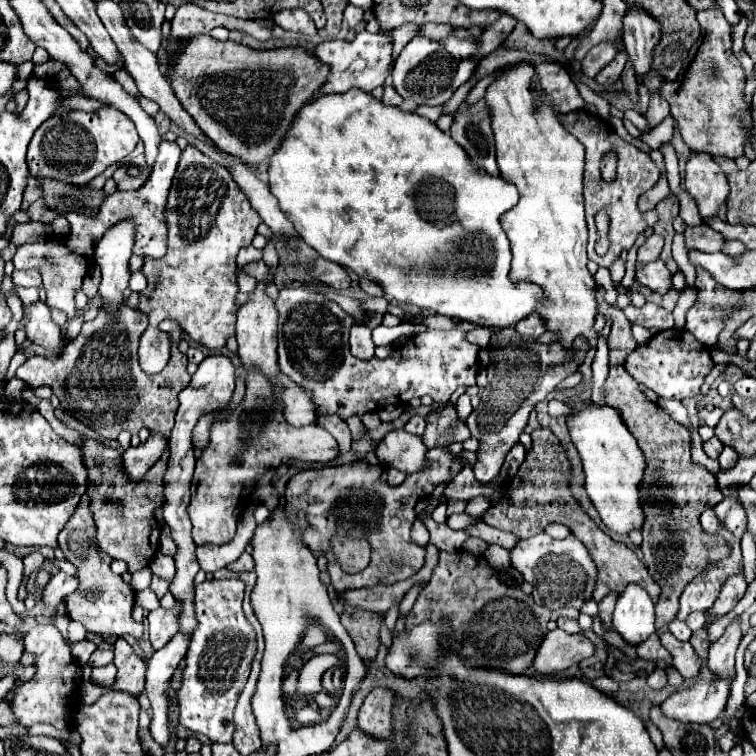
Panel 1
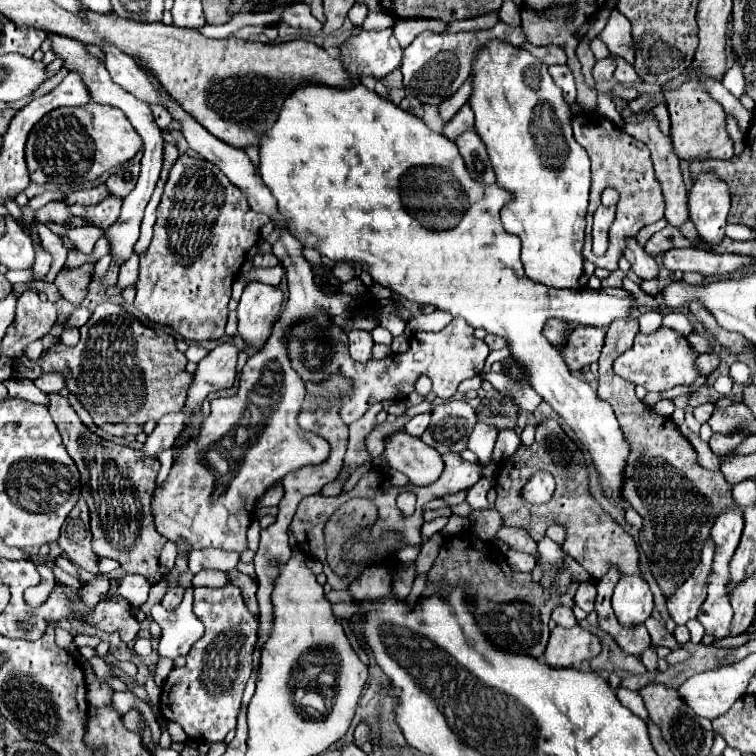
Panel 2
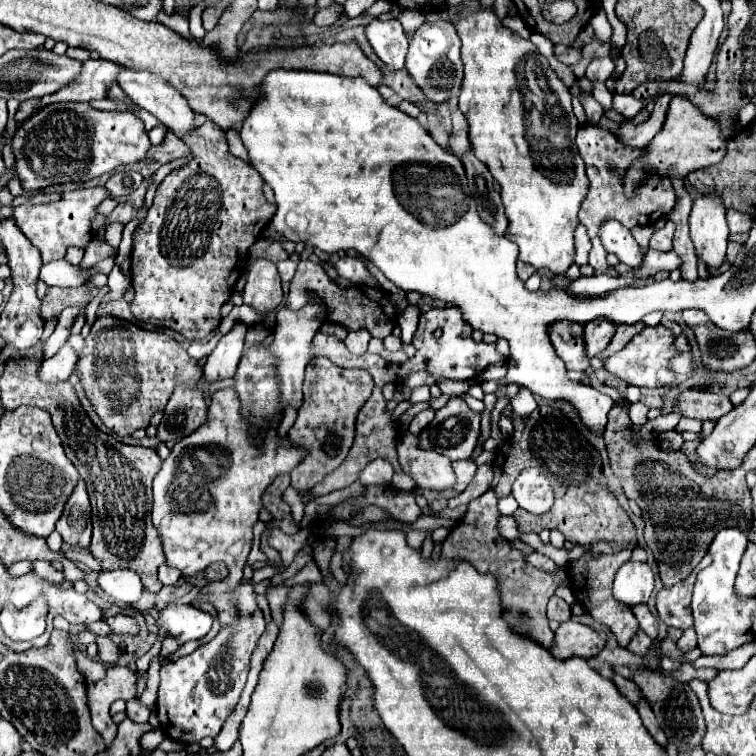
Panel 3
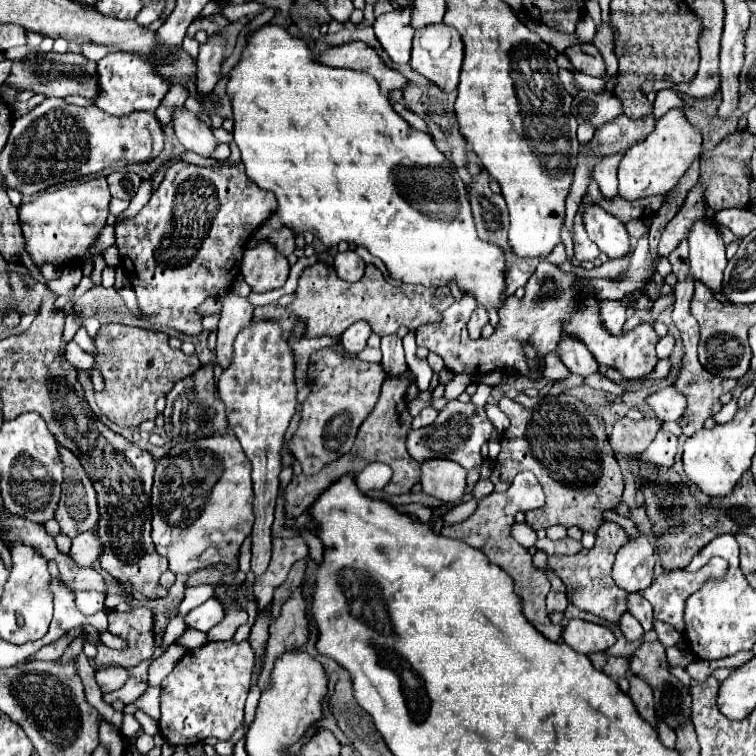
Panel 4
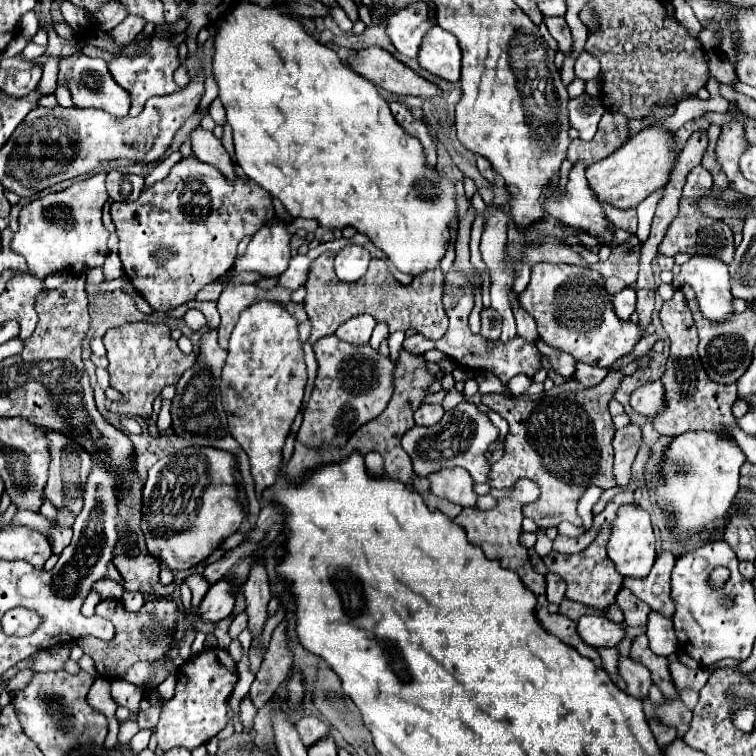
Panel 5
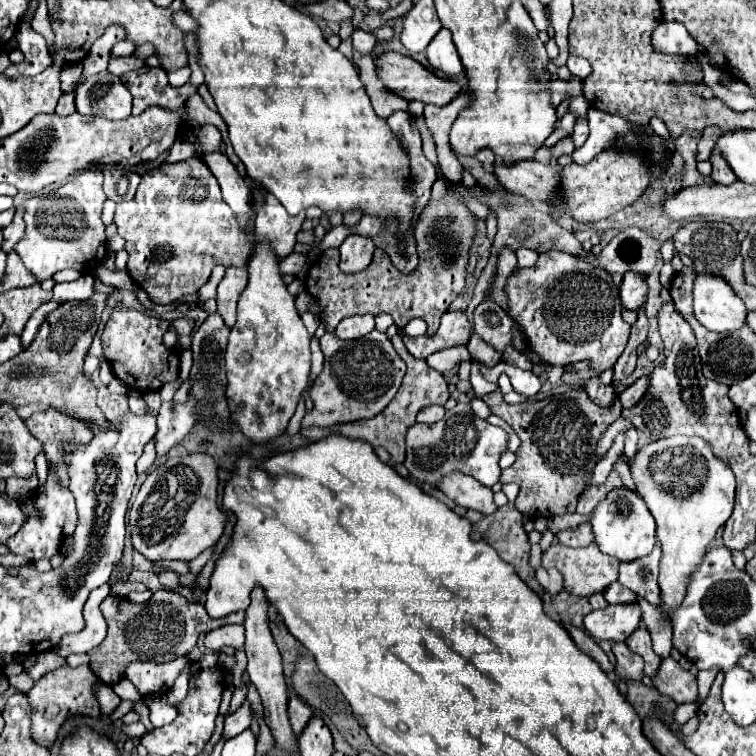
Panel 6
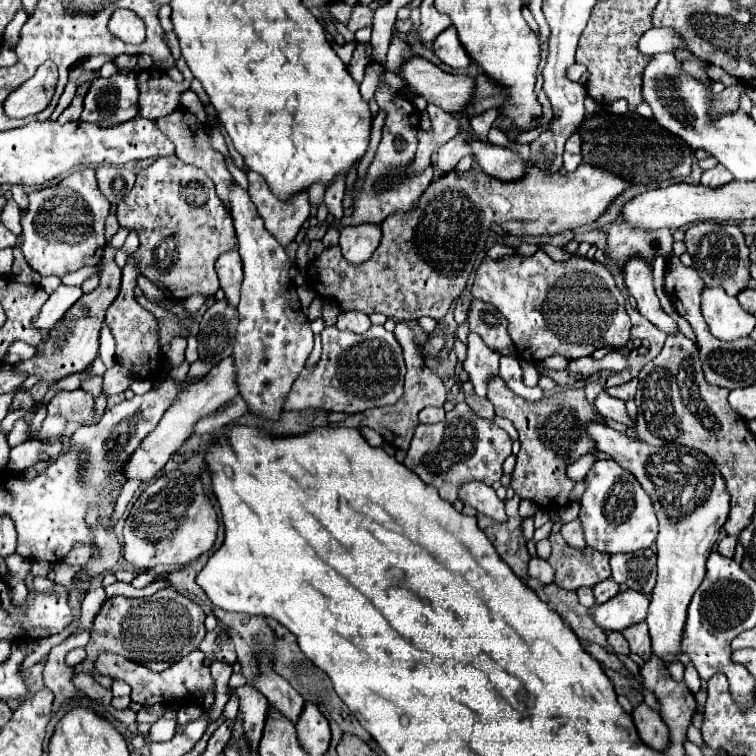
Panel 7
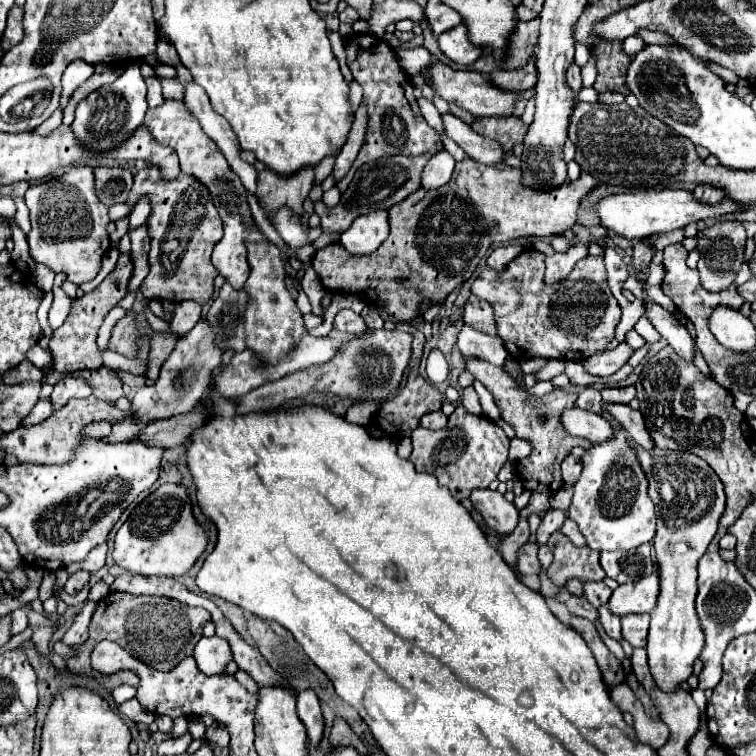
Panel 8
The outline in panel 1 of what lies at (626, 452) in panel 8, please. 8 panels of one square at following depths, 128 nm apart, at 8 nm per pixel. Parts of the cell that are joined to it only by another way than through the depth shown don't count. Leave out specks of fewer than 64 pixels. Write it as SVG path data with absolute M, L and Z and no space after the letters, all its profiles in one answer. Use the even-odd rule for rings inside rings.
M630 584L624 596L618 596L612 628L630 646L642 644L656 632L654 628L654 602L640 586Z

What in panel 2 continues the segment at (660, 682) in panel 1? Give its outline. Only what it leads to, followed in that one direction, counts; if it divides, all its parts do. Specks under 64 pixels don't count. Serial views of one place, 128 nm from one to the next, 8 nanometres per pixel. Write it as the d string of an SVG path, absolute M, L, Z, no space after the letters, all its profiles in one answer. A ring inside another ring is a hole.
M650 648L648 652L644 652L644 654L640 656L640 660L644 662L644 666L646 666L648 672L658 672L658 656L656 656L656 648Z

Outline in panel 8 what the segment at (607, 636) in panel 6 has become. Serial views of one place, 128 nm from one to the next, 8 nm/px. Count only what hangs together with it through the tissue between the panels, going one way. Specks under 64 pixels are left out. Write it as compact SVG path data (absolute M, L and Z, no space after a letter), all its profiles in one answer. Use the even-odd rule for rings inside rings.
M658 572L634 584L618 586L608 600L608 610L620 618L626 614L648 614L656 606L656 596L658 596Z

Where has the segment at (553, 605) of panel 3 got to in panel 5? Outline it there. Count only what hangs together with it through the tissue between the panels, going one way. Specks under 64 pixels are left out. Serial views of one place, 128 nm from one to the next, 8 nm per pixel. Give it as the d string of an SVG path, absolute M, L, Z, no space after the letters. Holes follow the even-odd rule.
M546 574L546 598L548 602L556 602L560 604L562 598L564 598L564 592L566 592L566 584L556 576L556 574Z

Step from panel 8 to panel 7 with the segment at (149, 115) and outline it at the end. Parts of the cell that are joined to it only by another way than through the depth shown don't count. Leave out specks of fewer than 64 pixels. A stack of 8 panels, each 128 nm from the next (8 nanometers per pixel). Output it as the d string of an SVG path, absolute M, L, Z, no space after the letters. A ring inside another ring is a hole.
M184 108L172 112L172 116L164 116L164 118L156 120L156 124L160 124L160 130L168 136L168 140L174 142L174 146L176 146L176 156L178 156L182 162L186 162L186 164L192 164L192 166L202 168L202 170L214 180L216 192L218 192L218 196L222 198L222 202L228 202L228 192L230 192L232 176L230 176L230 172L228 172L226 164L224 164L224 156L222 156L220 152L212 150L212 146L210 146L210 132L208 132L208 128L206 128L204 124L200 124L200 122L196 120L196 116L190 114L190 112L184 110ZM238 248L222 254L216 260L216 272L220 278L220 288L226 294L226 302L230 306L236 306L240 296L240 284L242 284L242 260L238 254Z

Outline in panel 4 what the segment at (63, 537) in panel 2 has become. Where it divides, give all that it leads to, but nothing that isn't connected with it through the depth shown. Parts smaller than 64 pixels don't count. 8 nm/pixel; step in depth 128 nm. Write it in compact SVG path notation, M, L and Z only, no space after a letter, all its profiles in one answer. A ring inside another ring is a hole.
M60 448L60 458L64 462L64 484L62 496L56 510L56 520L60 532L74 538L82 532L92 532L98 522L98 504L92 480L80 466L80 460L66 448Z

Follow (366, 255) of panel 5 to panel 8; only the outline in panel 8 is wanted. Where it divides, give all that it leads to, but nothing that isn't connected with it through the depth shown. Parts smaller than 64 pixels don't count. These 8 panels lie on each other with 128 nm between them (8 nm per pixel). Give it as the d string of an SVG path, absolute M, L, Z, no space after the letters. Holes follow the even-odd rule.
M376 210L358 216L352 222L352 226L346 232L342 232L340 242L350 254L364 256L376 252L386 236L388 236L388 214L384 210Z

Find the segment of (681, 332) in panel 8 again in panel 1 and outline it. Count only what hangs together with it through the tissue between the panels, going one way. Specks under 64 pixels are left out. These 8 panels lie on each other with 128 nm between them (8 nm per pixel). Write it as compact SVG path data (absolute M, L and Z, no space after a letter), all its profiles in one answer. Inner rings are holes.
M490 328L490 364L488 364L488 384L482 390L478 408L470 414L466 420L472 438L480 442L480 448L476 452L476 464L474 464L474 476L480 484L490 484L500 474L500 468L504 464L506 454L510 448L518 442L528 416L532 408L542 402L558 382L562 382L566 376L576 372L576 366L572 366L568 352L560 348L560 344L542 344L534 340L502 340L498 342L500 328Z

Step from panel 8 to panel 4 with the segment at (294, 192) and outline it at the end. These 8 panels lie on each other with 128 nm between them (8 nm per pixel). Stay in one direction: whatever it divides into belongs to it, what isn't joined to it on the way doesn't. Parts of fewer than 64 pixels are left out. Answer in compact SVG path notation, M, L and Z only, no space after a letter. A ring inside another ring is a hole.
M268 242L246 250L242 258L242 276L252 292L268 292L284 286L290 272L290 262L276 252Z

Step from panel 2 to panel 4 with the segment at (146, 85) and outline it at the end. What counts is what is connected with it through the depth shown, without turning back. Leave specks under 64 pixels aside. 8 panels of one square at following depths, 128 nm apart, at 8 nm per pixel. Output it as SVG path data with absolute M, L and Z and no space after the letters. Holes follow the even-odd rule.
M176 108L172 114L172 124L176 138L186 150L192 150L200 156L210 156L216 150L216 140L212 136L210 126L206 126L196 114L186 108Z

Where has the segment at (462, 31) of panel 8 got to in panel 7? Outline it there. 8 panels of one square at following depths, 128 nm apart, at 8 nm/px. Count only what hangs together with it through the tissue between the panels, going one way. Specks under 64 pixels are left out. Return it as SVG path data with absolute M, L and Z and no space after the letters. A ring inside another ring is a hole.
M452 26L446 28L442 34L438 34L432 50L438 56L438 60L450 68L466 68L470 64L470 56L462 48L458 34Z

